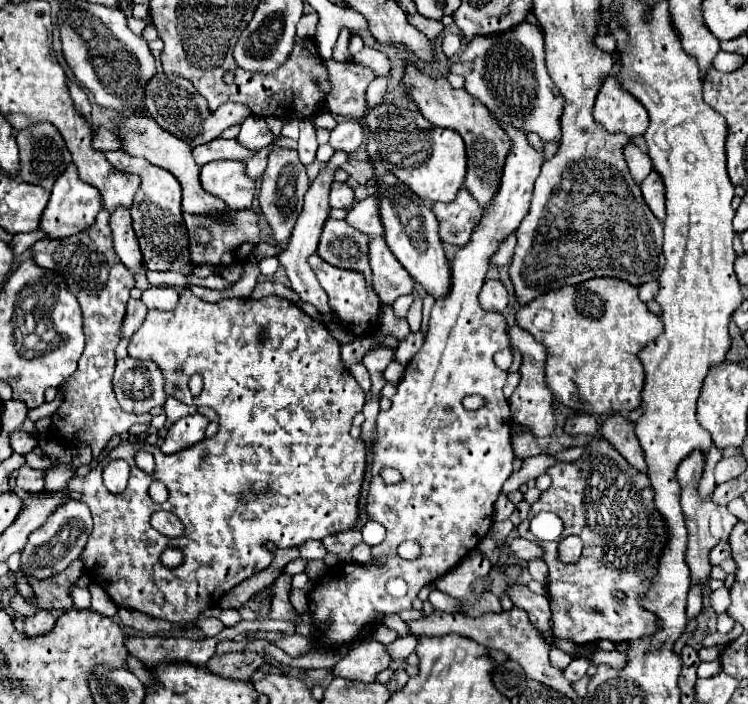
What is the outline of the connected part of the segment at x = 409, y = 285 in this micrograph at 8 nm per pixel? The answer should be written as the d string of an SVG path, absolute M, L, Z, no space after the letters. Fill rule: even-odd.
M381 236L371 238L369 262L373 270L373 290L377 292L383 304L393 304L399 296L413 292L413 286L415 286L413 278L397 262L397 258L389 254L385 240Z

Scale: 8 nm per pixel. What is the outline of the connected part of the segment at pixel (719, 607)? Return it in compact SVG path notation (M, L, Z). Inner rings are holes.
M719 588L719 590L711 592L709 598L711 598L711 608L713 608L717 614L725 612L725 610L729 608L729 604L731 604L731 596L729 596L729 590L727 590L727 588Z

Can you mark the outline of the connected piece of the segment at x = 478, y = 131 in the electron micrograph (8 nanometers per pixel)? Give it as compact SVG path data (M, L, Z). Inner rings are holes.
M413 62L407 64L405 76L403 76L403 86L409 94L409 98L417 104L419 112L439 128L451 128L461 134L467 146L467 178L465 178L465 188L477 198L481 206L489 204L489 198L497 192L499 180L501 180L501 166L505 164L505 154L511 146L509 136L501 128L501 124L491 116L491 112L477 100L473 98L467 90L451 88L449 80L443 76L427 76L419 68L415 68Z

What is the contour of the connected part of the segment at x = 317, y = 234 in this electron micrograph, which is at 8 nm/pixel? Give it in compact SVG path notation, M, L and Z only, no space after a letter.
M335 150L335 154L331 156L331 160L325 164L325 168L317 174L317 178L311 182L307 194L305 194L305 204L303 204L303 212L301 212L301 218L297 220L297 226L293 230L293 236L287 244L287 248L279 254L279 262L283 264L283 268L287 270L287 276L291 280L291 288L299 294L301 302L309 302L313 306L319 308L319 312L323 316L331 316L329 322L335 322L337 318L333 316L333 312L329 310L329 304L327 304L327 298L325 298L325 290L321 290L311 266L307 264L307 258L313 256L317 252L317 246L319 246L319 238L321 238L321 230L325 226L325 220L331 212L331 206L329 206L329 190L331 190L331 184L333 184L333 176L335 172L349 160L349 154L343 152L343 150Z

